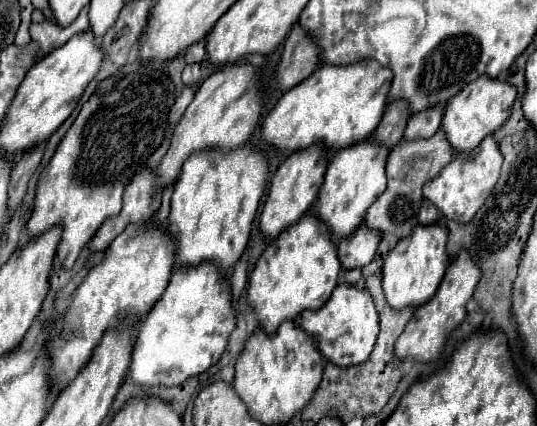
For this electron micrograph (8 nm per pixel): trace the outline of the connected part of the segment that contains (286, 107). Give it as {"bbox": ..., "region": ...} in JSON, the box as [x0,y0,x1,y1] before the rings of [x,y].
{"bbox":[263,60,393,150],"region":[[[359,60],[345,66],[323,64],[307,80],[303,80],[301,84],[297,84],[295,88],[291,88],[281,96],[281,100],[275,104],[275,108],[263,122],[263,138],[277,148],[289,148],[289,150],[303,150],[313,142],[323,142],[327,148],[339,150],[355,142],[361,142],[375,132],[375,126],[379,126],[383,118],[387,106],[387,94],[391,88],[391,78],[393,78],[391,70],[381,68],[375,60],[363,60],[363,62]]]}

